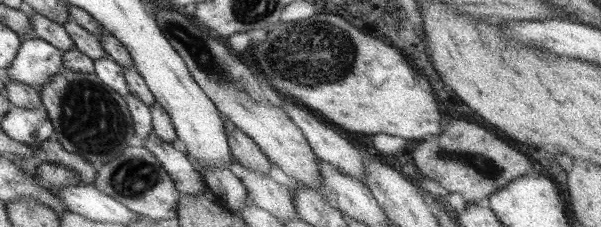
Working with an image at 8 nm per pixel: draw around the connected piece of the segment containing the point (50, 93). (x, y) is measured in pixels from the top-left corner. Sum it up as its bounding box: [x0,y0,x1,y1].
[39,68,142,165]

